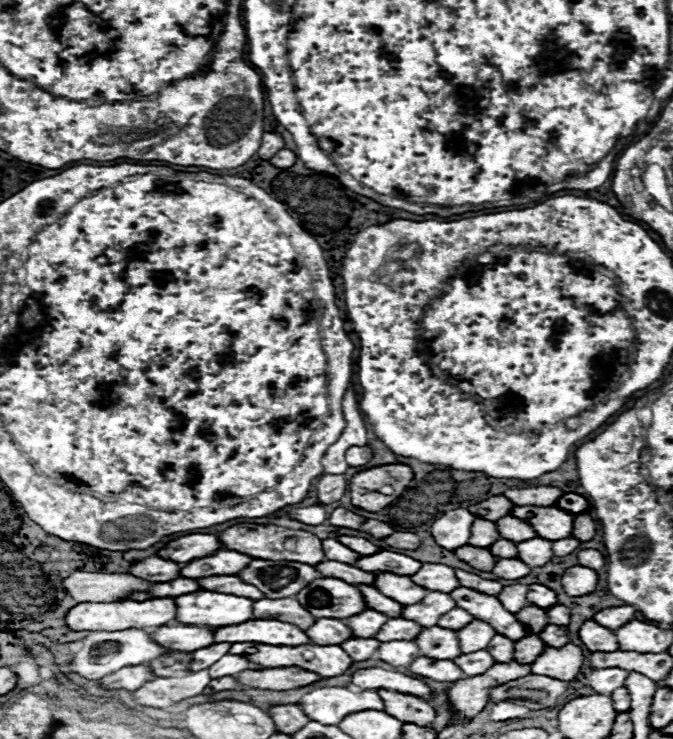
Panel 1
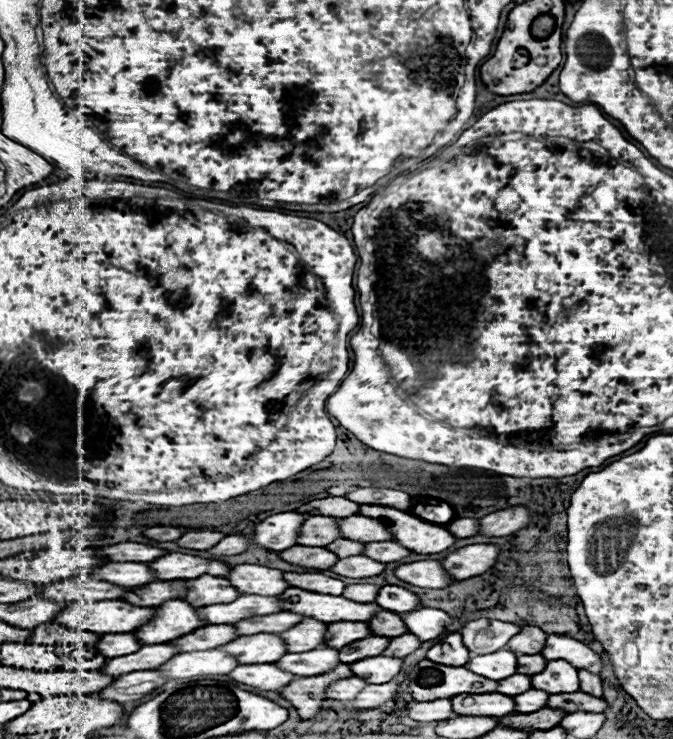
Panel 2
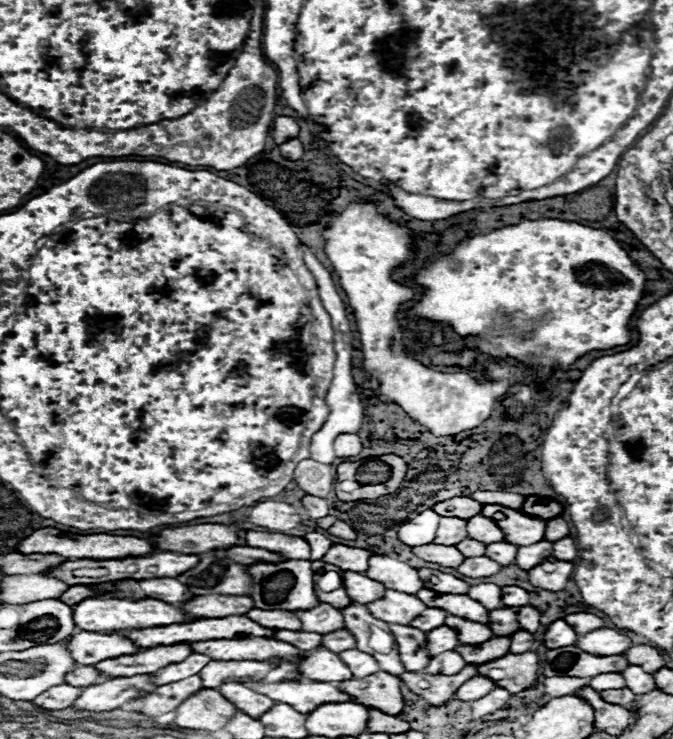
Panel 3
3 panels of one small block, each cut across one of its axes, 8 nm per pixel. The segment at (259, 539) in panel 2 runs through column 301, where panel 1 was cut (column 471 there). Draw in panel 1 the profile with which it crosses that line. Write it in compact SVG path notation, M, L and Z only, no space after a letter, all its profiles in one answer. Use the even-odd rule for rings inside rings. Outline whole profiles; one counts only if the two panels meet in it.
M464 508L450 510L432 524L432 536L446 550L462 548L470 540L470 530L472 530L474 520L476 516Z

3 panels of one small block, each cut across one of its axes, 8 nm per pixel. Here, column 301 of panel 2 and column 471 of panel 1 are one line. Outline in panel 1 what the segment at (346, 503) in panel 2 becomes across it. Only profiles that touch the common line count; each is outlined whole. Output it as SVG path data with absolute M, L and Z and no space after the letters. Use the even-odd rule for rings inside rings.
M492 496L492 498L488 498L488 500L480 502L480 504L470 506L468 510L470 510L474 516L478 516L478 518L496 522L498 518L508 516L508 514L512 512L512 508L514 508L514 506L512 506L510 500L506 500L506 496Z

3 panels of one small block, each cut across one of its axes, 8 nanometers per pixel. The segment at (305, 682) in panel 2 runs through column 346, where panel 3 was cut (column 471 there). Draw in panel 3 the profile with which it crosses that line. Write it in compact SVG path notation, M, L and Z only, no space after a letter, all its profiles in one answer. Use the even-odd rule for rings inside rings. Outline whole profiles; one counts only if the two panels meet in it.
M468 664L468 666L464 666L464 672L458 672L452 676L404 672L400 678L414 694L424 696L428 700L428 704L442 706L454 696L454 692L464 684L464 680L470 680L472 676L478 676L478 672L472 664Z

